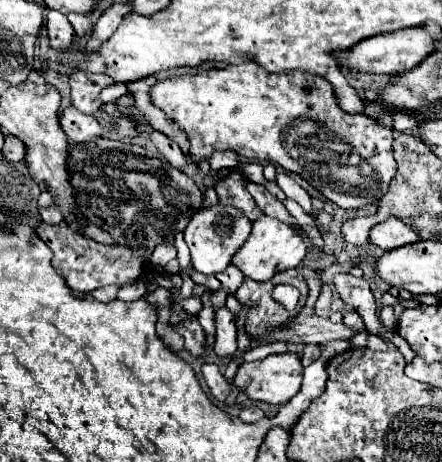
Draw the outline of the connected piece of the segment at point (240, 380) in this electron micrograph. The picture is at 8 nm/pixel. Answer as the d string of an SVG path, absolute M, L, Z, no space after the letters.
M295 352L273 354L259 362L243 362L235 374L235 384L239 390L247 392L251 400L261 400L267 404L285 404L289 402L301 388L303 382L303 364Z

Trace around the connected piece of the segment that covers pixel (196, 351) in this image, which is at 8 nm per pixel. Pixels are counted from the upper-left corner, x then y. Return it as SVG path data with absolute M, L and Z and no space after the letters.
M195 316L183 320L179 326L175 326L175 332L179 332L185 338L185 348L193 356L201 356L205 350L205 332L199 324L195 324Z

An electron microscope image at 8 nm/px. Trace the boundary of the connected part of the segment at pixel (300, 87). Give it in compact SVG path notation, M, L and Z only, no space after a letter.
M243 62L239 66L227 66L227 68L209 68L209 70L199 70L197 74L179 74L175 78L165 78L165 80L159 80L153 88L151 88L151 104L161 108L185 134L187 134L187 140L191 144L189 148L189 156L191 160L199 166L203 160L209 160L213 152L217 150L235 150L241 158L247 158L247 160L269 160L277 166L281 166L283 170L289 170L289 172L297 172L301 174L303 178L307 178L317 190L323 192L325 198L329 198L331 202L335 202L337 206L341 208L363 208L363 206L369 206L369 204L377 204L381 200L381 196L387 192L389 188L389 182L391 178L395 176L395 170L397 170L397 162L393 158L393 130L389 126L379 126L379 122L375 122L373 118L365 116L365 114L347 114L345 110L341 110L337 98L335 98L335 90L331 90L331 84L319 76L319 74L307 74L307 72L299 72L299 70L291 70L291 72L281 72L281 74L275 74L275 72L267 72L263 70L257 62Z

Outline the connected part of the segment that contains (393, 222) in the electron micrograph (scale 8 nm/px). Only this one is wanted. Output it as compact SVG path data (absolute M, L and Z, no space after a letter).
M387 218L385 222L375 224L371 228L369 242L379 246L381 250L393 250L411 242L419 242L419 234L411 230L411 226L399 222L399 218Z

